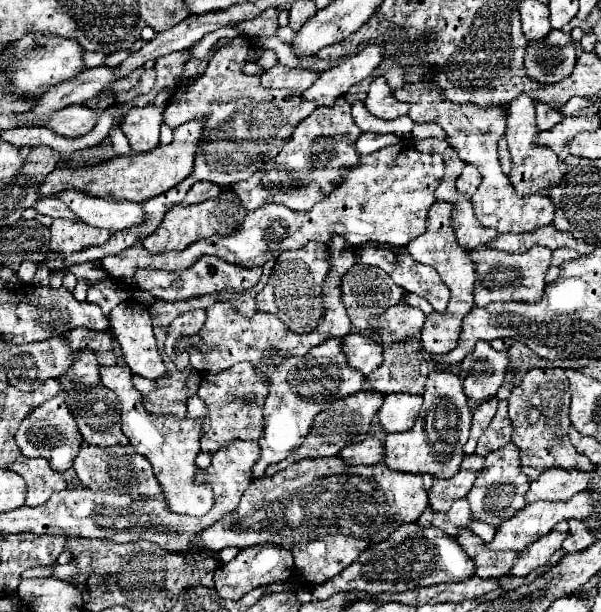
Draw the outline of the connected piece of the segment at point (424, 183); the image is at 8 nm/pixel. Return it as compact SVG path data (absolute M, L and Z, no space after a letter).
M398 143L388 149L380 149L376 153L360 157L358 167L344 171L342 185L308 213L296 213L288 207L266 203L266 207L250 211L244 219L242 229L232 235L214 235L214 239L202 239L202 243L194 243L186 247L186 251L168 251L166 255L150 255L140 243L136 243L126 251L102 259L102 267L108 269L110 277L122 279L126 281L126 285L136 287L132 283L134 269L184 271L192 267L202 255L216 255L240 267L256 267L278 257L282 251L300 249L308 241L330 243L334 235L344 237L352 247L370 241L402 247L414 237L422 235L422 231L426 229L426 215L436 201L434 191L438 189L442 171L442 155L424 155L414 151L406 143Z

